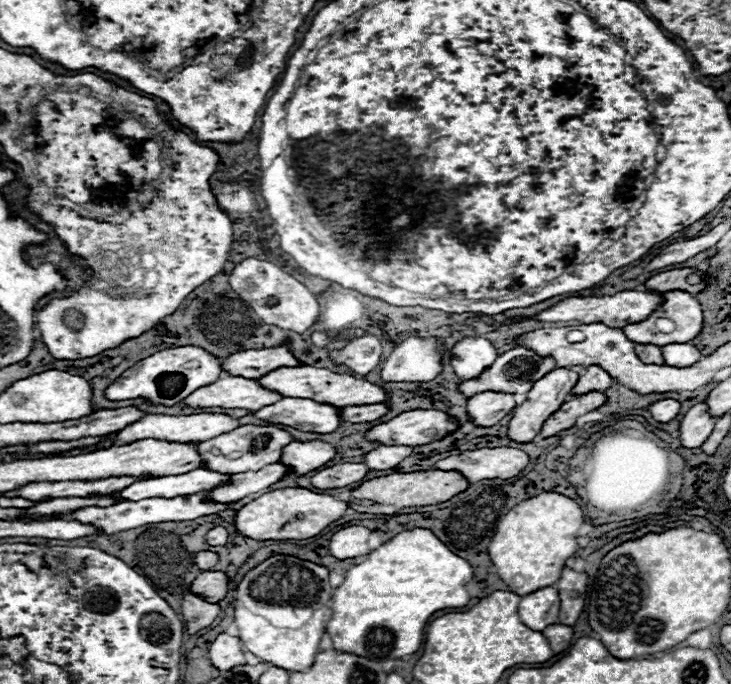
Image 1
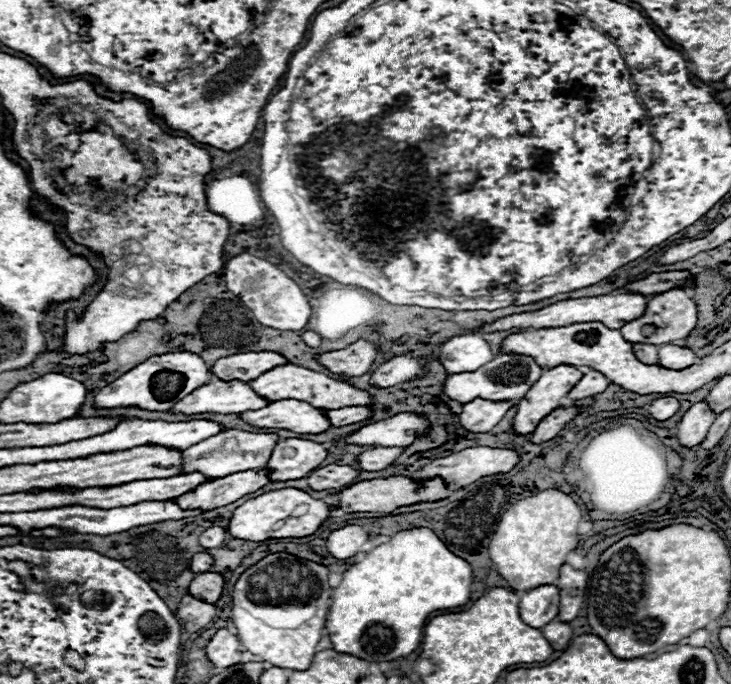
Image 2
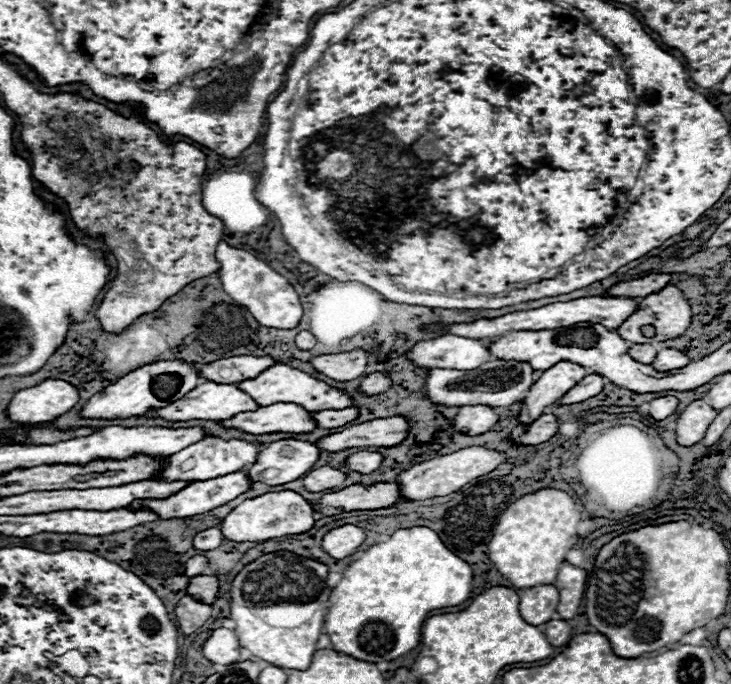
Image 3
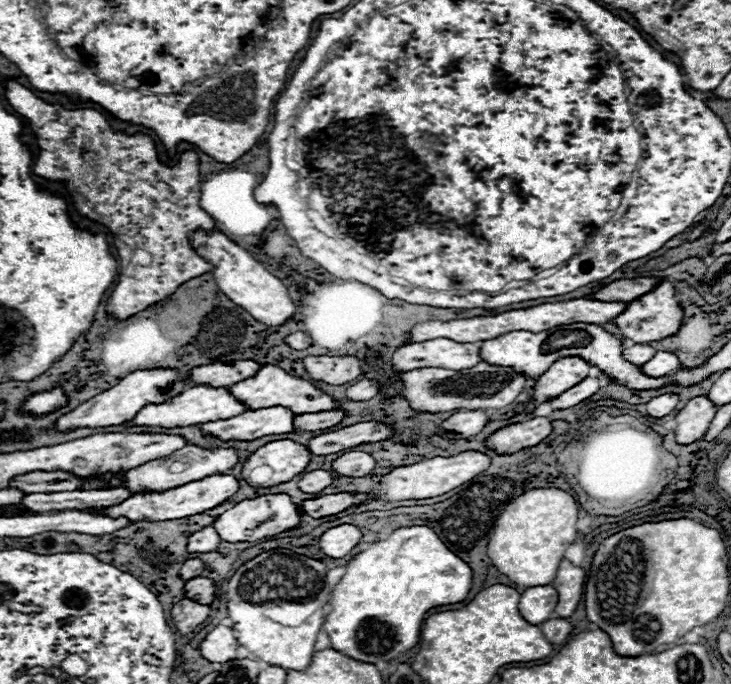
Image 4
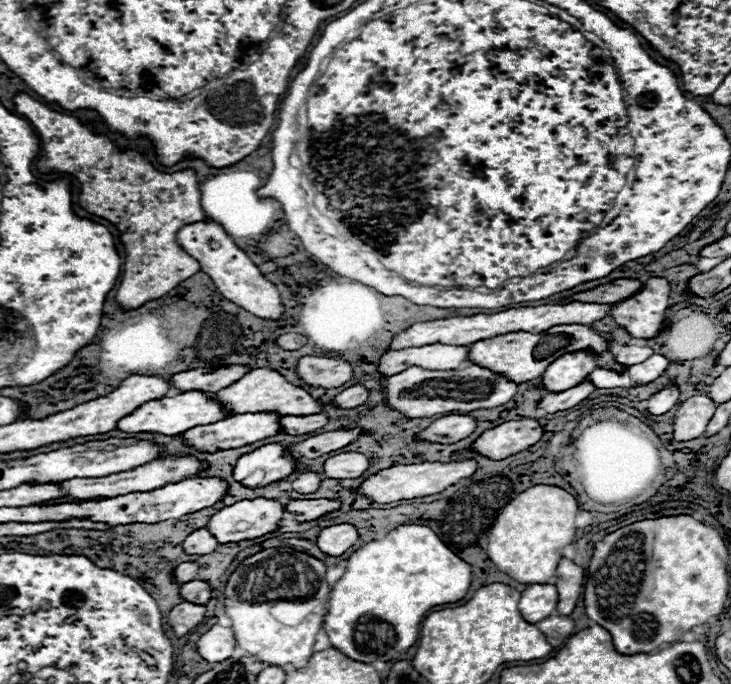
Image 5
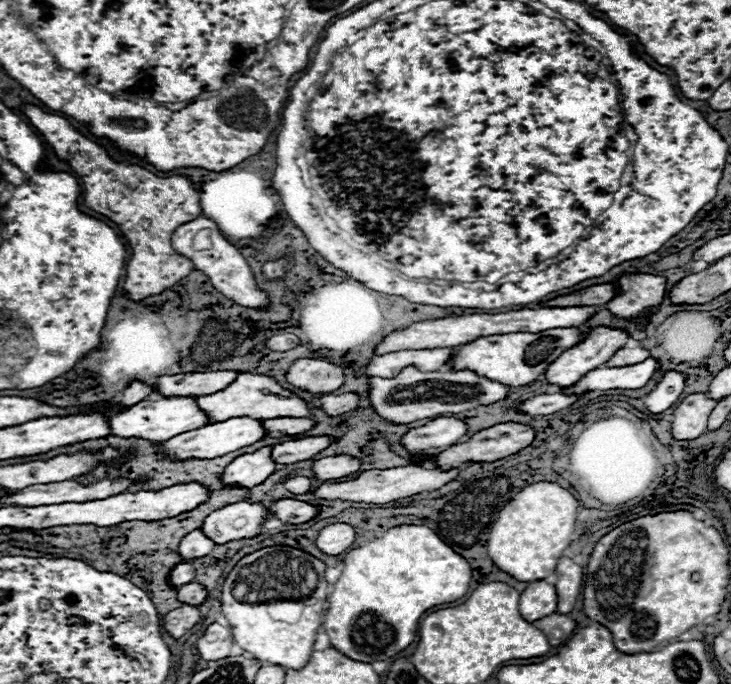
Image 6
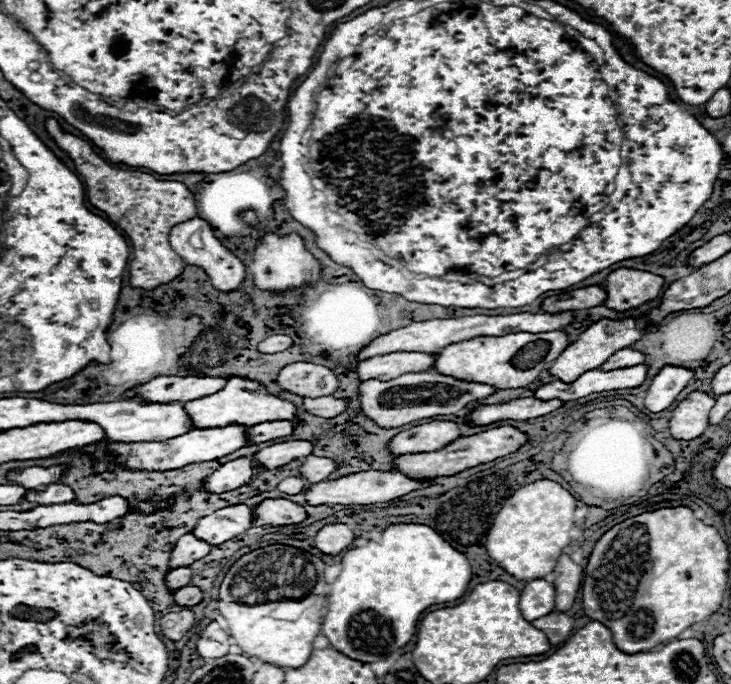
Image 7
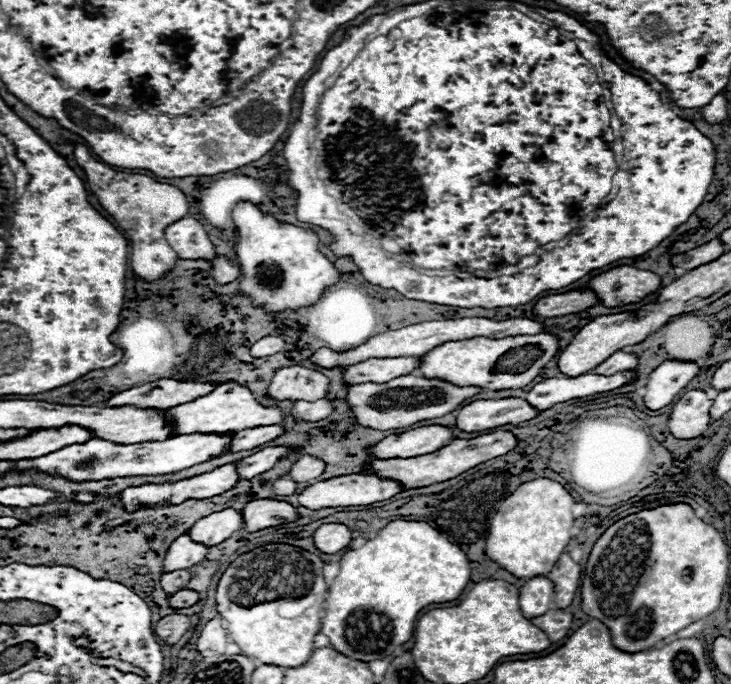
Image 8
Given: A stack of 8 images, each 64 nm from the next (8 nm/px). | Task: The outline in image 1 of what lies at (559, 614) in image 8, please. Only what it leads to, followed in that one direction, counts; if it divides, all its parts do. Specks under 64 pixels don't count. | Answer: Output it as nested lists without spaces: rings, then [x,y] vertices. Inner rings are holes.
[[[552,624],[552,626],[546,626],[542,630],[542,634],[546,636],[546,640],[552,646],[552,650],[558,654],[558,652],[564,652],[564,650],[570,648],[574,630],[570,626],[564,626],[564,624]]]

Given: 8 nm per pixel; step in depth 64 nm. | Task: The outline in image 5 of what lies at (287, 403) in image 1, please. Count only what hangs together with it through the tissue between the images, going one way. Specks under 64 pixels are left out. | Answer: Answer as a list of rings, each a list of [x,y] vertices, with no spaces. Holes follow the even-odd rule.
[[[238,414],[224,420],[196,426],[182,434],[186,446],[196,452],[214,454],[218,450],[240,448],[280,432],[276,414]]]

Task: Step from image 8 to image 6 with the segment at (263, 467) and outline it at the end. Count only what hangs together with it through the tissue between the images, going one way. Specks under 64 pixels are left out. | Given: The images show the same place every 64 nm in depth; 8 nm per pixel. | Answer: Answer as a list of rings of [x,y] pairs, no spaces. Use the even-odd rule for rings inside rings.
[[[328,436],[290,440],[290,442],[282,442],[282,444],[272,446],[270,456],[276,464],[292,464],[292,462],[300,462],[300,460],[310,460],[320,450],[328,448],[328,442],[332,442]]]

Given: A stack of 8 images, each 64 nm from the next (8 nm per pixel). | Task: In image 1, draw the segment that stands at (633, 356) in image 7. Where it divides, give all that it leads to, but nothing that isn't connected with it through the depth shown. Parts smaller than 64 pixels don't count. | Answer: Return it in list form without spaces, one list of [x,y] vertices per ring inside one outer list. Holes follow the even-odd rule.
[[[636,344],[636,356],[640,356],[644,364],[664,364],[660,348],[654,344]]]

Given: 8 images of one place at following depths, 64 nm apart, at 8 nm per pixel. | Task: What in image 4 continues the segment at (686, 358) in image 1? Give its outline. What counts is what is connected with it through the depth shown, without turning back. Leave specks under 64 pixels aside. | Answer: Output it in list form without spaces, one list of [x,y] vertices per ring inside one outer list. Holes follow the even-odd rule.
[[[656,352],[646,364],[642,364],[642,372],[646,376],[652,376],[652,378],[660,378],[660,376],[666,376],[668,372],[672,372],[674,368],[680,366],[680,360],[676,356],[672,356],[670,352]]]

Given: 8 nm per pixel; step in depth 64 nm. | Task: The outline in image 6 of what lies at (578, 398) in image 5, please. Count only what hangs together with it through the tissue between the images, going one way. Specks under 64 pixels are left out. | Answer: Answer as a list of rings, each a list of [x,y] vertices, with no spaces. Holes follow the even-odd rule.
[[[540,394],[530,400],[524,400],[520,404],[520,410],[528,416],[540,416],[540,414],[554,414],[562,408],[568,408],[572,402],[576,402],[580,396],[566,396],[566,394]]]

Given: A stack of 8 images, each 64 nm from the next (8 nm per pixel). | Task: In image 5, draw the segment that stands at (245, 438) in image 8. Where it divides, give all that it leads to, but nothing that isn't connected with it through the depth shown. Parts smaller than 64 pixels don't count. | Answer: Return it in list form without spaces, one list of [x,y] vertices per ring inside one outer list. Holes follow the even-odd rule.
[[[312,414],[312,416],[282,416],[280,426],[284,434],[310,434],[326,424],[326,414]]]

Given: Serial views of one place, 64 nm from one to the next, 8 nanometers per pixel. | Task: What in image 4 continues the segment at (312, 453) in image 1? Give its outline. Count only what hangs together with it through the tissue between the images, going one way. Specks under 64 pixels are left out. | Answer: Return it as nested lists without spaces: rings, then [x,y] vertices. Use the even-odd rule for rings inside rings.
[[[278,440],[264,444],[256,452],[252,452],[244,462],[242,462],[242,474],[240,478],[246,480],[248,474],[258,468],[258,466],[268,466],[270,468],[270,478],[262,486],[276,486],[280,482],[292,480],[296,474],[300,474],[308,462],[310,462],[310,452],[306,446],[296,444],[292,440]]]

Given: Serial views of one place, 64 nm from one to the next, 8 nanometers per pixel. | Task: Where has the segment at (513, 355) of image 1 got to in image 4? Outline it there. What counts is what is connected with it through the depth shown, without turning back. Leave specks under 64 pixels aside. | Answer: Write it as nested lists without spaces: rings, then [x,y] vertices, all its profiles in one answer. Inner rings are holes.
[[[476,364],[466,370],[444,370],[444,368],[414,368],[398,376],[402,388],[398,396],[408,400],[416,412],[448,412],[448,410],[494,410],[514,402],[522,392],[526,378],[516,376],[510,368],[496,368],[490,364]]]

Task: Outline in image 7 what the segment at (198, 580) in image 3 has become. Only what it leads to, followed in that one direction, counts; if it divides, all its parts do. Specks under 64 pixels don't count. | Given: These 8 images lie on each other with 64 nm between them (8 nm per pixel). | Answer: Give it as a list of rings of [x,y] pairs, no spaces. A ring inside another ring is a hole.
[[[184,586],[174,592],[174,602],[178,606],[194,606],[194,604],[202,602],[202,590],[196,586]]]

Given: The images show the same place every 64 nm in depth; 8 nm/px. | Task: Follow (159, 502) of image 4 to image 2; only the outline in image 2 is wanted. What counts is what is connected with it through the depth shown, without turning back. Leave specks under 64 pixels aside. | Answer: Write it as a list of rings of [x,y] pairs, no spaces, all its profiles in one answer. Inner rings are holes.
[[[268,470],[236,472],[232,476],[224,476],[224,478],[204,482],[204,484],[196,486],[194,490],[188,490],[186,494],[182,494],[174,500],[184,510],[206,512],[206,510],[212,510],[212,508],[218,508],[218,506],[226,506],[226,504],[242,498],[244,494],[256,492],[258,488],[268,484],[266,474],[268,474]]]

